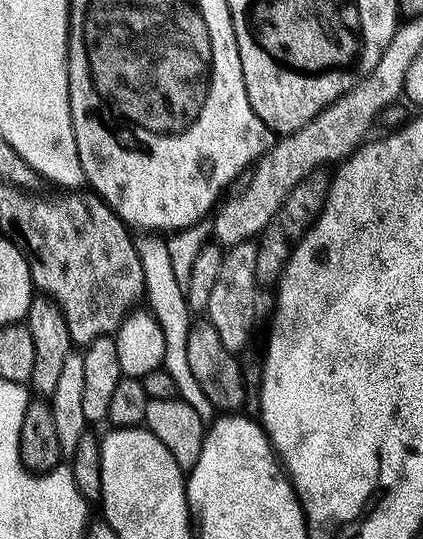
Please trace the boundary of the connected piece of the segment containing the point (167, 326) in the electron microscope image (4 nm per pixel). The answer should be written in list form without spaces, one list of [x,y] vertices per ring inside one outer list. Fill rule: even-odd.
[[[152,232],[139,233],[135,238],[135,249],[138,250],[139,261],[142,262],[145,301],[152,315],[158,321],[163,330],[165,361],[164,366],[170,376],[176,380],[177,397],[193,407],[198,418],[204,423],[211,423],[215,419],[216,409],[206,394],[202,393],[202,388],[198,386],[193,375],[188,371],[185,362],[186,338],[192,325],[192,316],[188,307],[187,295],[183,285],[178,282],[174,270],[174,262],[170,250],[161,235]]]

